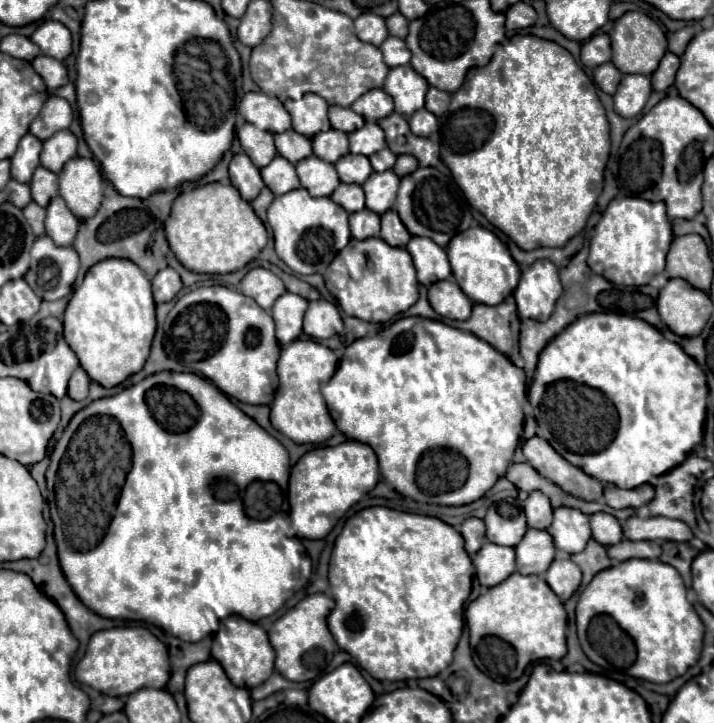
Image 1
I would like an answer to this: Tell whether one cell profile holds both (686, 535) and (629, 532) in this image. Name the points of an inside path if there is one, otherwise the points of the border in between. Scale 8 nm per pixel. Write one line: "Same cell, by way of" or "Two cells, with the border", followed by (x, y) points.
Same cell, by way of (657, 530)

